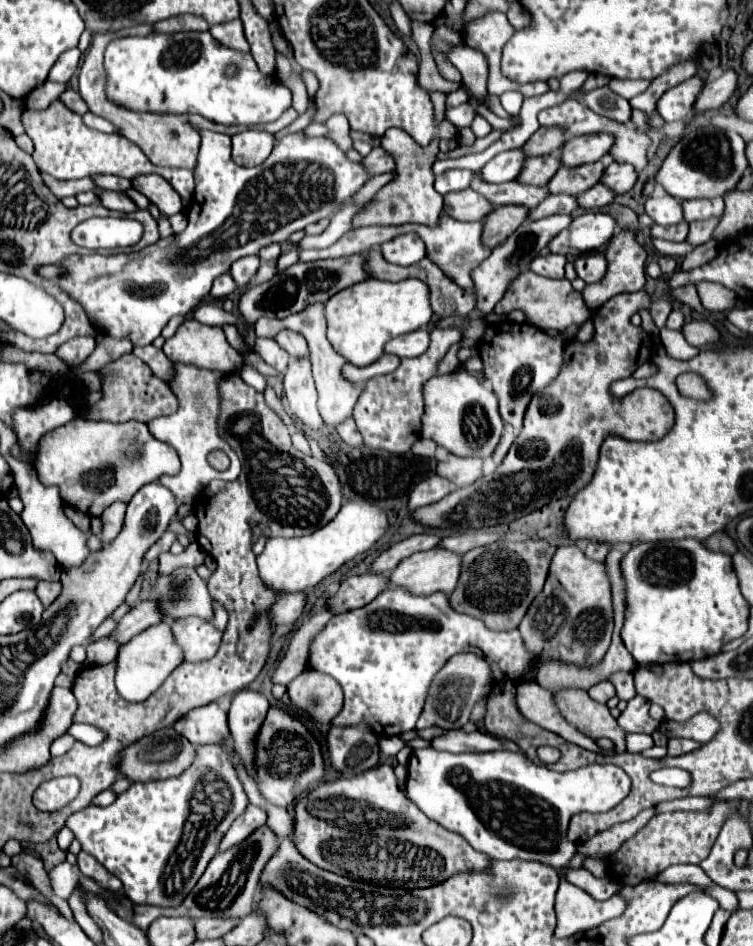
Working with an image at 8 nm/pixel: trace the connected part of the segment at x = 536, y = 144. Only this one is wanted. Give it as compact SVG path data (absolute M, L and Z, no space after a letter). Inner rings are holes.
M540 128L530 136L530 140L520 148L526 158L530 156L546 156L556 150L560 150L560 144L564 144L566 136L558 128Z

